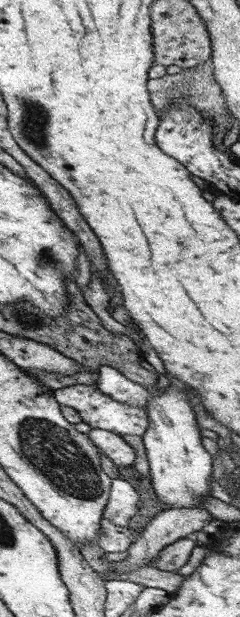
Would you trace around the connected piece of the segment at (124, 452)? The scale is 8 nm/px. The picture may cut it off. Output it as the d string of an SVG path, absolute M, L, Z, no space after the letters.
M90 429L87 437L102 451L116 466L132 466L135 460L135 451L120 436L107 430Z

